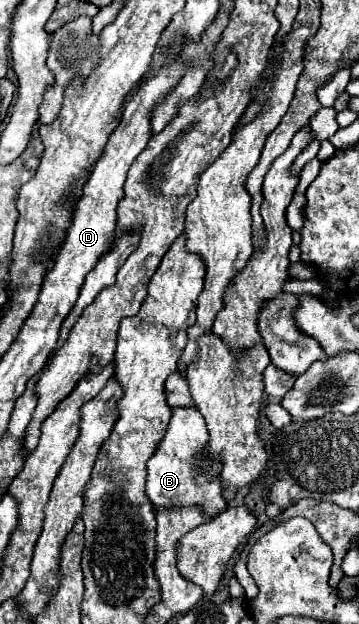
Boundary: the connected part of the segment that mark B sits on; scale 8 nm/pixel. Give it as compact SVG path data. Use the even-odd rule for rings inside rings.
M174 408L170 426L158 444L154 456L148 460L148 476L146 476L146 494L154 506L158 508L188 508L188 506L200 506L204 514L210 518L216 518L220 512L224 512L226 502L220 496L220 482L212 480L204 486L194 484L196 474L196 458L202 454L204 444L208 440L208 430L204 426L204 418L200 418L200 412L196 408Z

